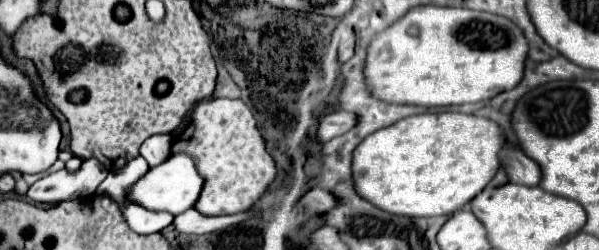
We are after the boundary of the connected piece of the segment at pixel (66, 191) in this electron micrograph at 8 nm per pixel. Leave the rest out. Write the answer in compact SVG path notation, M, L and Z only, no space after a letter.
M87 158L83 160L81 168L73 174L67 172L65 168L49 174L41 180L37 180L29 192L27 198L33 202L63 202L63 200L73 200L77 196L91 196L95 188L105 180L107 170L97 158Z

